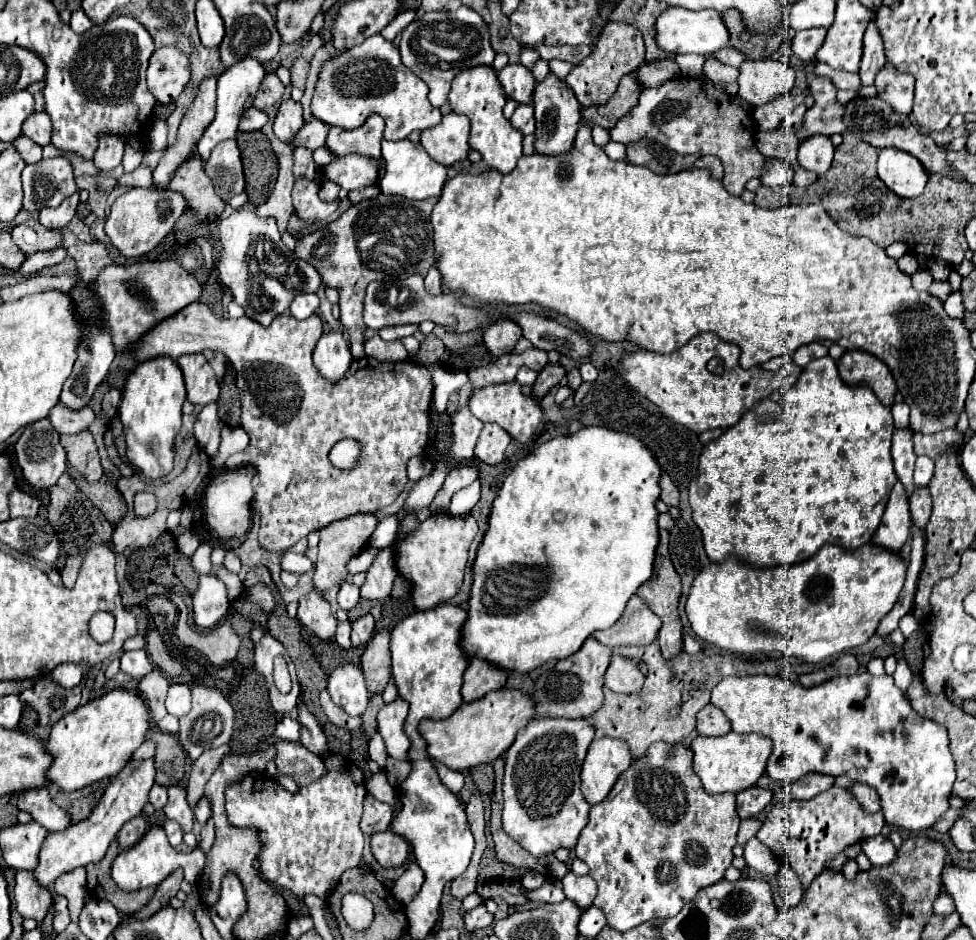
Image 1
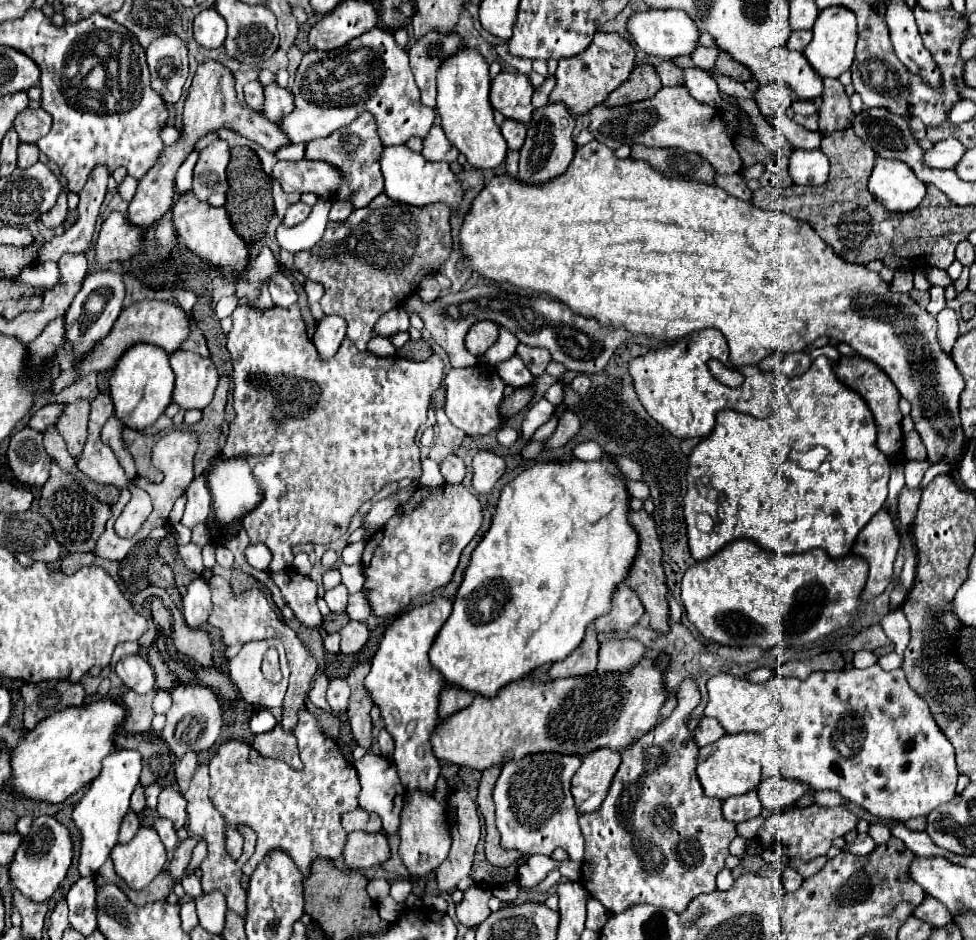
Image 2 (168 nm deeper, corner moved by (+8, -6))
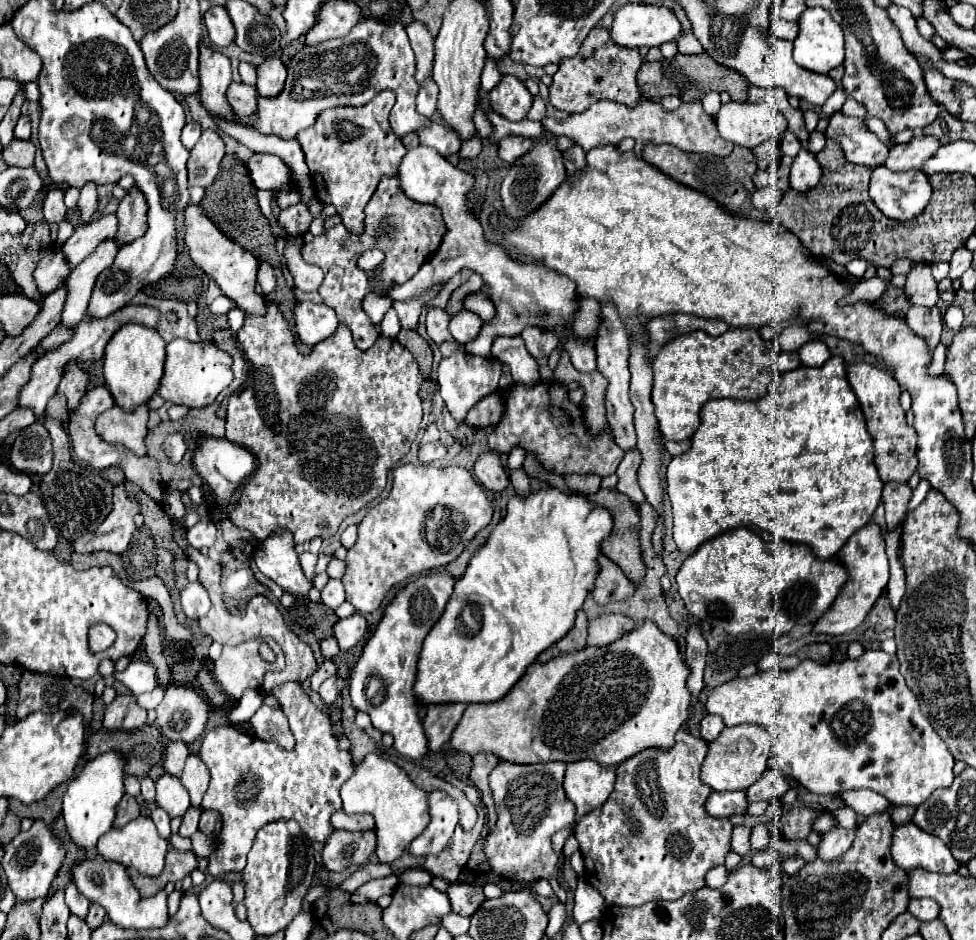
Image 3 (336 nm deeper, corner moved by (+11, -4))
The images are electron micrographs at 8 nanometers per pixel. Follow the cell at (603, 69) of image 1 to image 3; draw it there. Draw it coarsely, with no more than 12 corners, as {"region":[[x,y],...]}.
{"region":[[604,28],[560,62],[550,104],[568,114],[596,100],[636,106],[638,48]]}

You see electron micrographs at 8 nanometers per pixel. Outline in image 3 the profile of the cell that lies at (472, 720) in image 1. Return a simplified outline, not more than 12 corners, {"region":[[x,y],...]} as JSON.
{"region":[[644,620],[468,704],[450,746],[614,768],[692,716]]}

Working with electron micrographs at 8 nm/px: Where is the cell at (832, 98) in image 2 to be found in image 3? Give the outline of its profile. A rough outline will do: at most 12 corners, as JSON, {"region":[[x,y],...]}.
{"region":[[842,112],[830,118],[826,138],[840,142],[846,160],[876,168],[888,148]]}

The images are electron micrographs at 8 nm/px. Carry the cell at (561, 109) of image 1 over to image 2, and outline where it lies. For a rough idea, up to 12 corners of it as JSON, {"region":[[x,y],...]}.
{"region":[[537,108],[519,150],[517,178],[541,184],[565,172],[575,118]]}

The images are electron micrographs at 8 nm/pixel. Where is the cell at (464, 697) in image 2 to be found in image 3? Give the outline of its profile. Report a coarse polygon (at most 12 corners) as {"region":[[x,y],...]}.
{"region":[[438,704],[424,712],[428,748],[450,740],[464,704]]}

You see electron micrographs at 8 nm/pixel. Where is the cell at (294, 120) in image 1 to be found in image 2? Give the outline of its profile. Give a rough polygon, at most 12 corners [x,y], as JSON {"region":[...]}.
{"region":[[265,86],[263,114],[269,122],[279,124],[293,108],[289,90]]}

